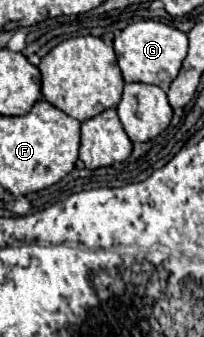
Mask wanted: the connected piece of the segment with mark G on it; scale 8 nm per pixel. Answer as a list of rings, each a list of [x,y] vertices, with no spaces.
[[[136,20],[129,24],[122,33],[114,39],[114,51],[118,57],[118,65],[122,69],[124,81],[140,81],[152,83],[160,89],[168,91],[170,83],[176,79],[182,61],[188,51],[188,37],[186,33],[170,27],[159,20]]]

